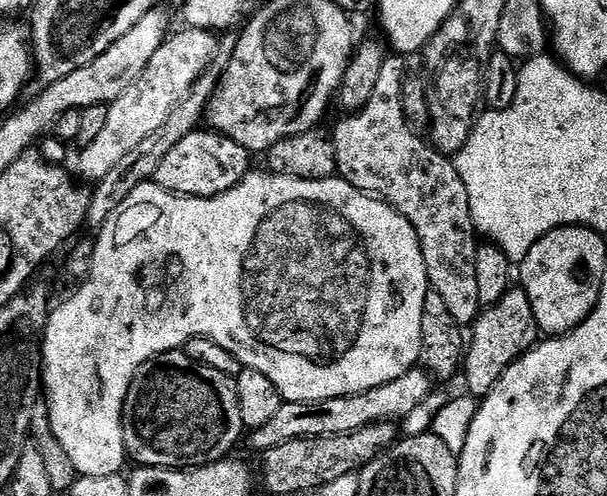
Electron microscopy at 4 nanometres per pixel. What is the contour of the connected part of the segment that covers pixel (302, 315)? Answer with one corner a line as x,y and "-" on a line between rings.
251,172
246,175
246,179
240,184
236,184
236,188
232,188
228,192
224,192
220,196
212,196
211,198
186,198
182,194
170,194
164,188
160,188
158,183
151,180
145,182
140,188
136,188
136,192
132,192
132,196
128,196
128,200
124,200
120,204
120,208
116,208
116,212
109,220
105,222
97,231
95,246
95,255
92,256
92,268
90,275
86,281
77,287
78,290
71,296
67,302
62,302
53,307
50,312
50,319
46,325
46,335
42,338
42,381
44,383
44,401
50,408
50,423
52,424
52,432
56,436
56,440
60,440
60,448
64,448
64,452
68,452
68,456
72,459
72,464
76,464
79,475
83,478
88,476
112,476
113,474
122,474
124,468
122,465
128,462
126,453
126,445
124,444
124,424
122,423
122,413
126,407
126,397
130,391
132,380
136,376
136,372
140,372
140,368
148,360
152,360
156,356
166,354
170,350
177,350
185,347
187,342
194,338
211,338
216,344
220,344
220,348
224,348
228,352
232,352
232,356
236,356
236,360
242,363
243,367
256,372
264,372
264,376
268,376
268,380
272,380
272,384
276,384
276,388
280,392
283,402
311,402
312,400
332,400
340,396
352,396
360,392
368,392
372,388
380,388
380,384
388,384
392,380
396,380
400,376
404,376
404,372
415,369
419,365
422,356
422,337
420,336
420,320
424,316
424,300
426,292
430,289
430,281
426,275
426,265
424,264
424,256
420,252
420,240
416,236
416,228
412,228
412,224
408,224
408,220
404,220
404,216
400,216
400,212
396,212
387,202
383,202
380,198
375,198
373,194
365,194
363,190
352,188
352,184
348,184
341,176
333,178
325,178
324,180
300,180
292,176
280,176
279,174
271,174
269,172

